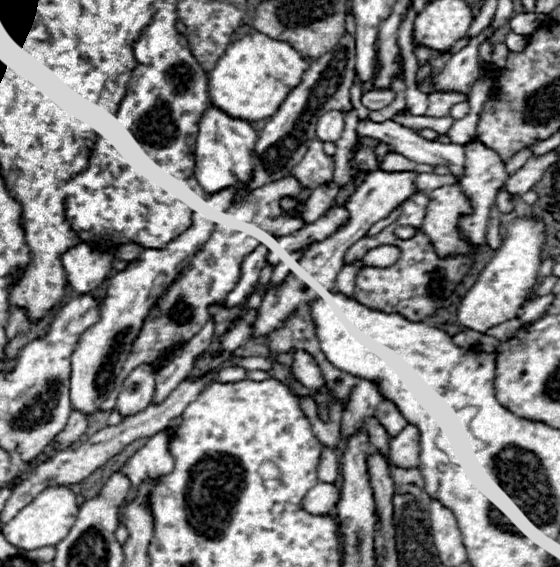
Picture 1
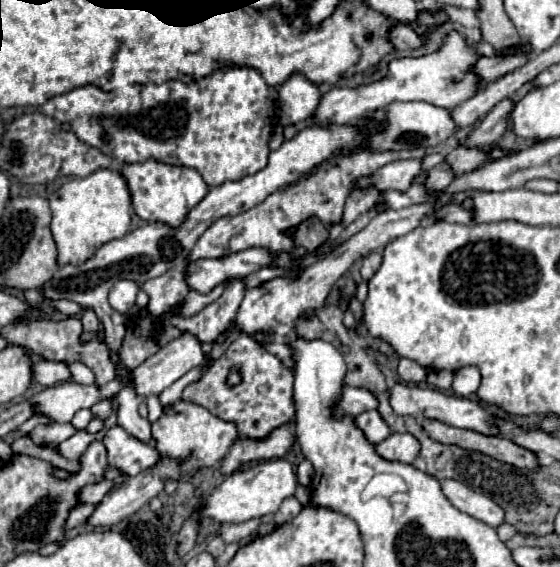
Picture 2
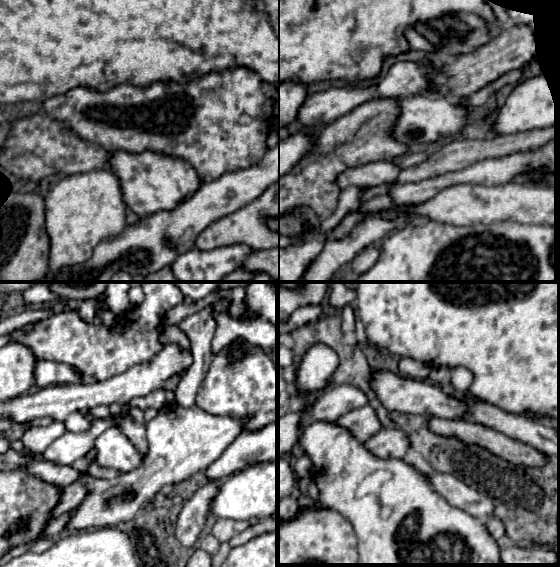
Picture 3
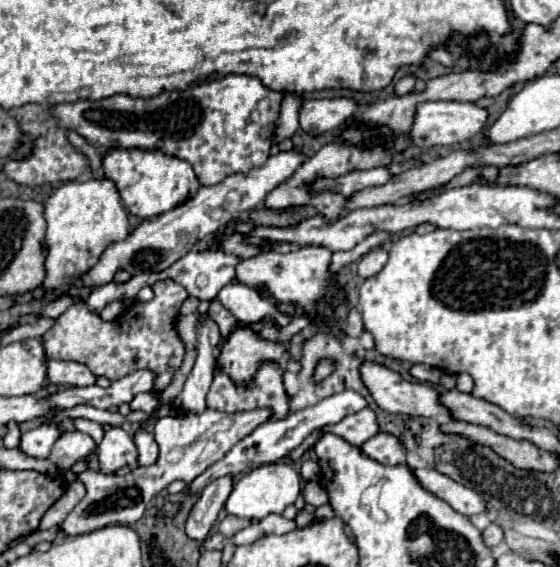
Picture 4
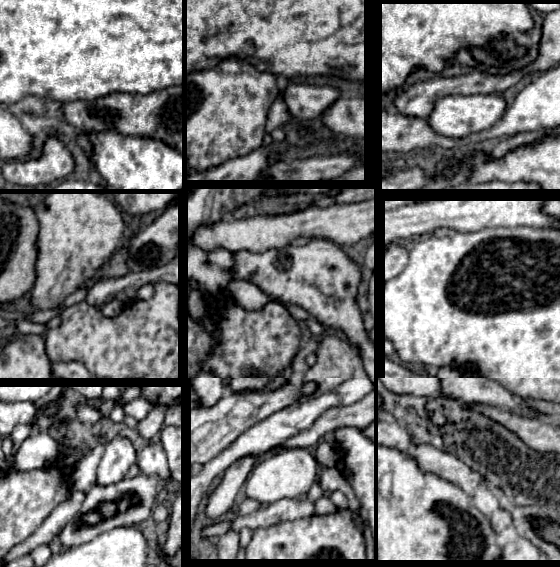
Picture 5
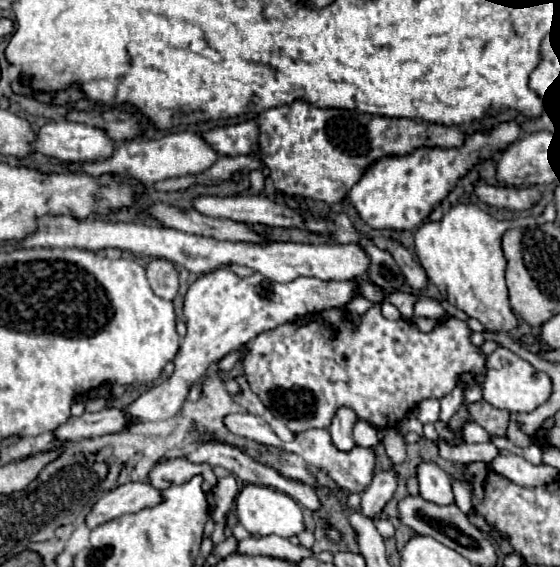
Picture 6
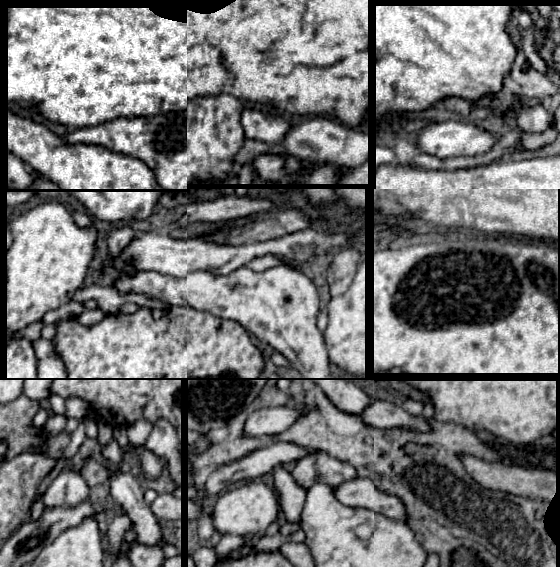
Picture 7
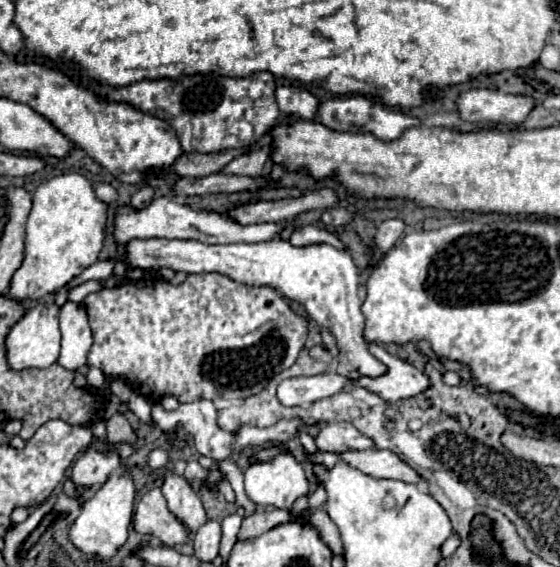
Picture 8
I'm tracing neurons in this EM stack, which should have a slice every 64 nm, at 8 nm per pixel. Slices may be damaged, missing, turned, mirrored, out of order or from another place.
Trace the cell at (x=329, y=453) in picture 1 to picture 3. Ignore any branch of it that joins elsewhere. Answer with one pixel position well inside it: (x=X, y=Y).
(x=440, y=376)

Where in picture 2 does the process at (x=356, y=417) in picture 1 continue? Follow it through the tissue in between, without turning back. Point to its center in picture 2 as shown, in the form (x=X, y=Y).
(x=354, y=401)

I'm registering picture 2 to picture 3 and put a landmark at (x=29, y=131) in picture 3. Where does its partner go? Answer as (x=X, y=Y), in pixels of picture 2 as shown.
(x=32, y=135)

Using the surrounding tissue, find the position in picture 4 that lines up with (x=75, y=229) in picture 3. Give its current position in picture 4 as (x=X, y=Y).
(x=78, y=233)

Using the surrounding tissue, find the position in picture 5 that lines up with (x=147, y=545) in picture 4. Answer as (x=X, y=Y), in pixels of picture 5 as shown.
(x=152, y=550)

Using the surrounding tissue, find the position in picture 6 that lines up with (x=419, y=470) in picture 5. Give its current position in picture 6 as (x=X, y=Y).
(x=137, y=508)

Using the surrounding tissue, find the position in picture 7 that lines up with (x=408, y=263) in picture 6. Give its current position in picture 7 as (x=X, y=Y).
(x=108, y=259)

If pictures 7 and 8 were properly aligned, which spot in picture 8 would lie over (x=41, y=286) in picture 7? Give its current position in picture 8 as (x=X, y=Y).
(x=63, y=252)

